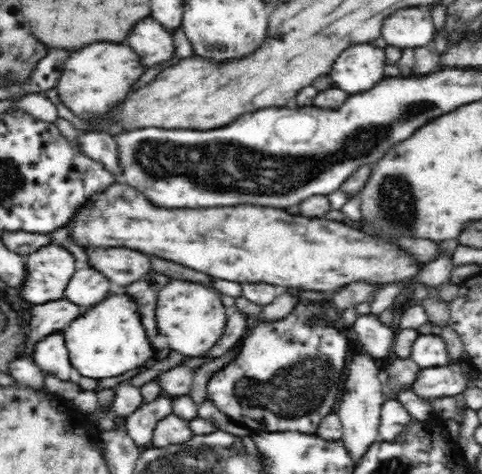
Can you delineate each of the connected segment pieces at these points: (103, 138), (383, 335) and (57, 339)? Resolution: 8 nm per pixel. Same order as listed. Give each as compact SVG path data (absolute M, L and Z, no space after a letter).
M83 132L78 136L75 146L92 160L101 162L112 174L121 172L118 164L118 145L116 139L105 132Z
M374 314L358 316L352 328L357 333L359 351L378 360L392 358L395 331L381 323Z
M62 330L54 332L35 344L32 354L37 365L48 374L63 381L70 381L72 363L69 352L62 338Z

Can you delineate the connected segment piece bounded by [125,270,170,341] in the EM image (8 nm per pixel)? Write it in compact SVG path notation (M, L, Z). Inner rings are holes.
M151 270L140 280L136 280L136 282L132 282L125 287L127 294L135 300L136 306L139 307L142 324L146 328L147 338L150 341L158 336L158 326L156 326L156 320L154 320L154 312L158 300L158 288L162 288L162 284L166 284L166 280L170 280L170 277Z

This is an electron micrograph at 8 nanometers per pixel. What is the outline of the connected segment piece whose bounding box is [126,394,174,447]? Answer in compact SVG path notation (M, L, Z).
M162 394L150 404L143 404L126 419L126 432L138 447L146 446L153 437L154 430L160 420L174 414L172 398Z

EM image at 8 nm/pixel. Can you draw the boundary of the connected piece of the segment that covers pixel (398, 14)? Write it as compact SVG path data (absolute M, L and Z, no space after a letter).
M429 5L408 7L397 10L383 20L381 37L390 47L426 47L434 40L436 27Z

